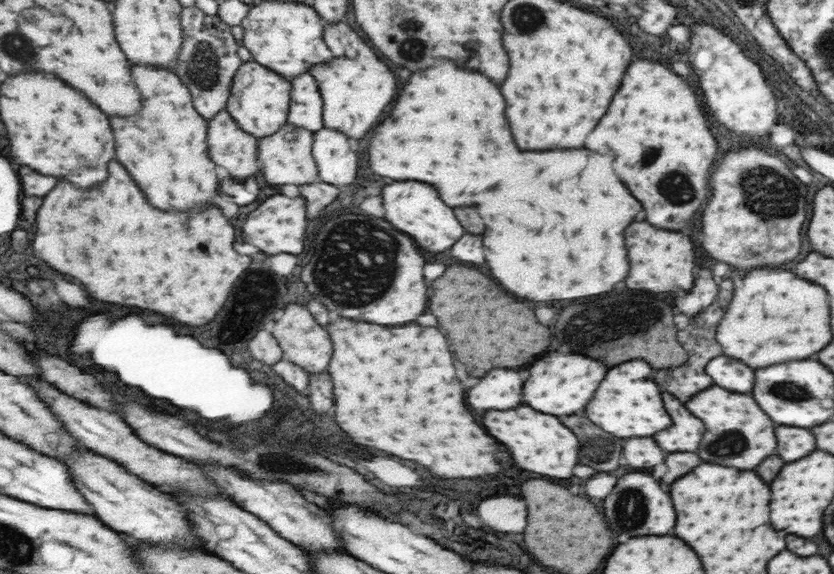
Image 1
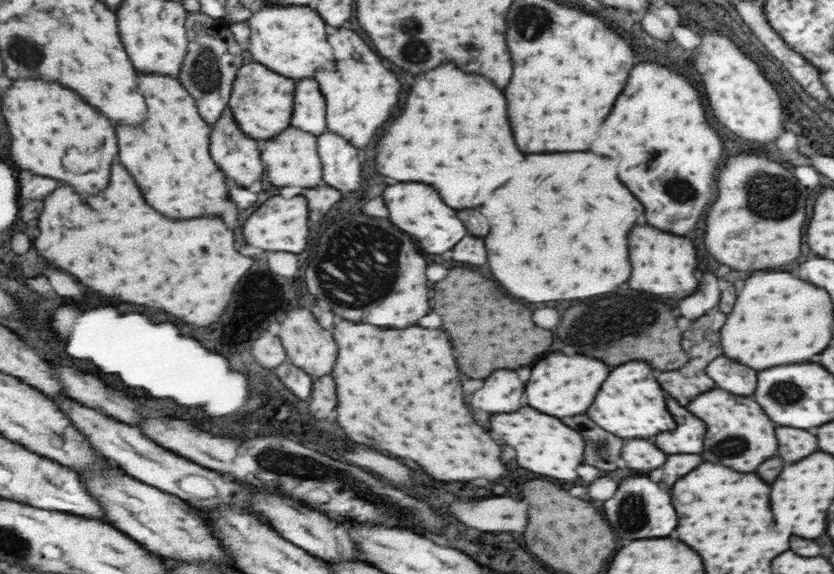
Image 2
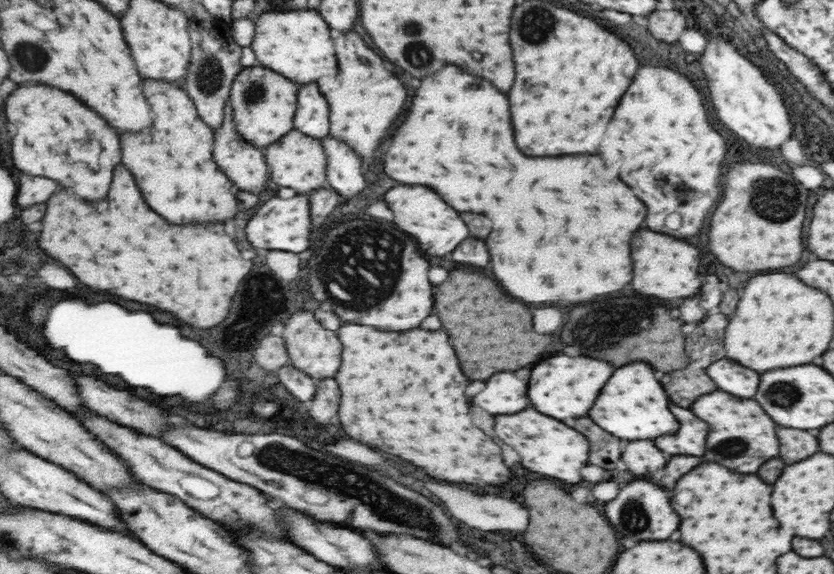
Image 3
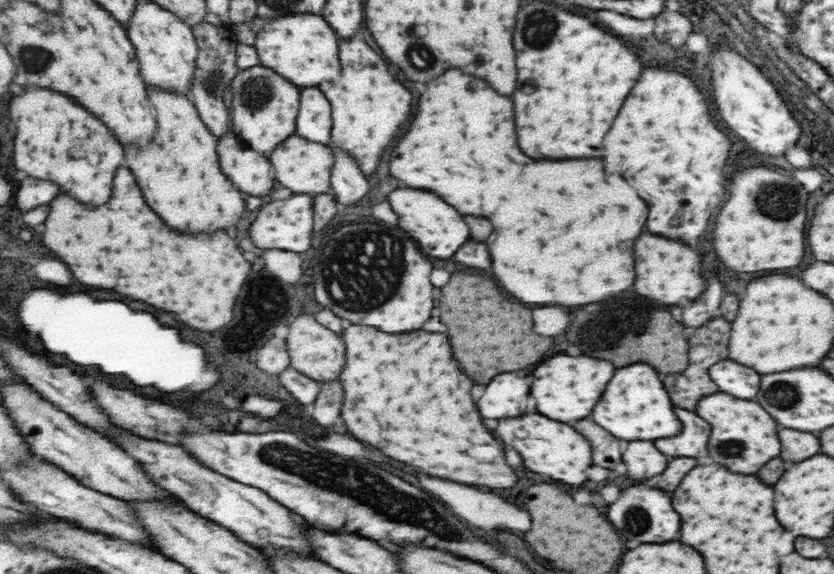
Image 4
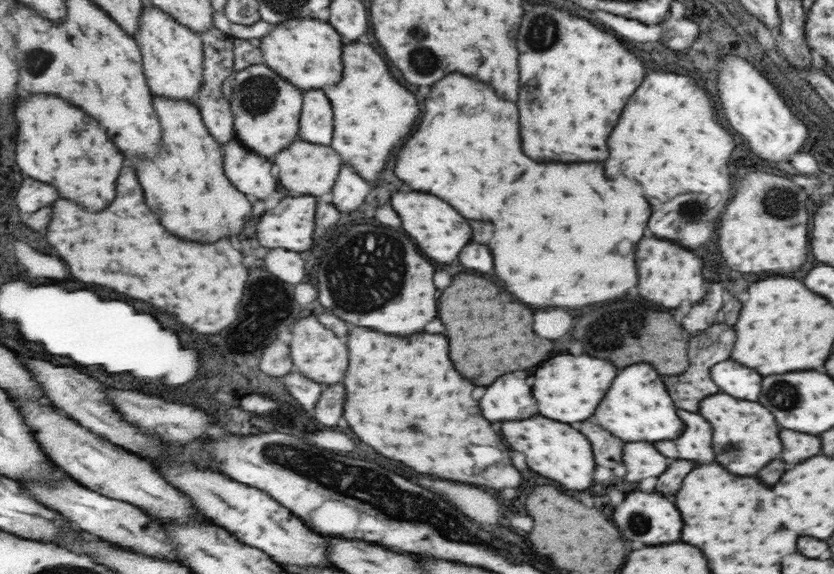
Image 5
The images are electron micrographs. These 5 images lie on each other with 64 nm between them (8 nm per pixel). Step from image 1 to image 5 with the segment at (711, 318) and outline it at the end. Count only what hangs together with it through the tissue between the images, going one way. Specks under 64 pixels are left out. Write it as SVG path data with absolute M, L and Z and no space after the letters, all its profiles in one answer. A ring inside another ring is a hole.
M713 324L705 332L691 338L691 352L689 352L691 368L687 368L687 372L681 372L679 376L667 376L667 388L671 388L671 396L675 396L675 404L679 404L681 410L697 412L699 400L717 392L717 386L709 380L709 368L713 364L719 364L721 360L729 358L733 340L735 340L733 330L729 326L725 326L725 324Z

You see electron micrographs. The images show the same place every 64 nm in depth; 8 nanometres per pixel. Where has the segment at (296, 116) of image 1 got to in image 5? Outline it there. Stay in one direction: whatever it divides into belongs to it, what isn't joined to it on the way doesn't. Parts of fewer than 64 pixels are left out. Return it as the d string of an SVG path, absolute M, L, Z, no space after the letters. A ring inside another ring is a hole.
M311 90L305 92L305 106L303 106L303 118L301 118L301 140L307 140L311 144L331 146L333 142L333 106L323 90Z

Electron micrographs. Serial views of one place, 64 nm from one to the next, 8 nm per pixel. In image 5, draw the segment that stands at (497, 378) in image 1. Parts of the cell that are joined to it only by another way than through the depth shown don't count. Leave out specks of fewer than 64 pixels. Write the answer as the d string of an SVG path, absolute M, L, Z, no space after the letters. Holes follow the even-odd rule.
M513 374L499 376L495 384L489 384L485 394L479 398L479 404L483 404L483 416L491 422L523 420L535 414L531 386L525 378L517 378Z

